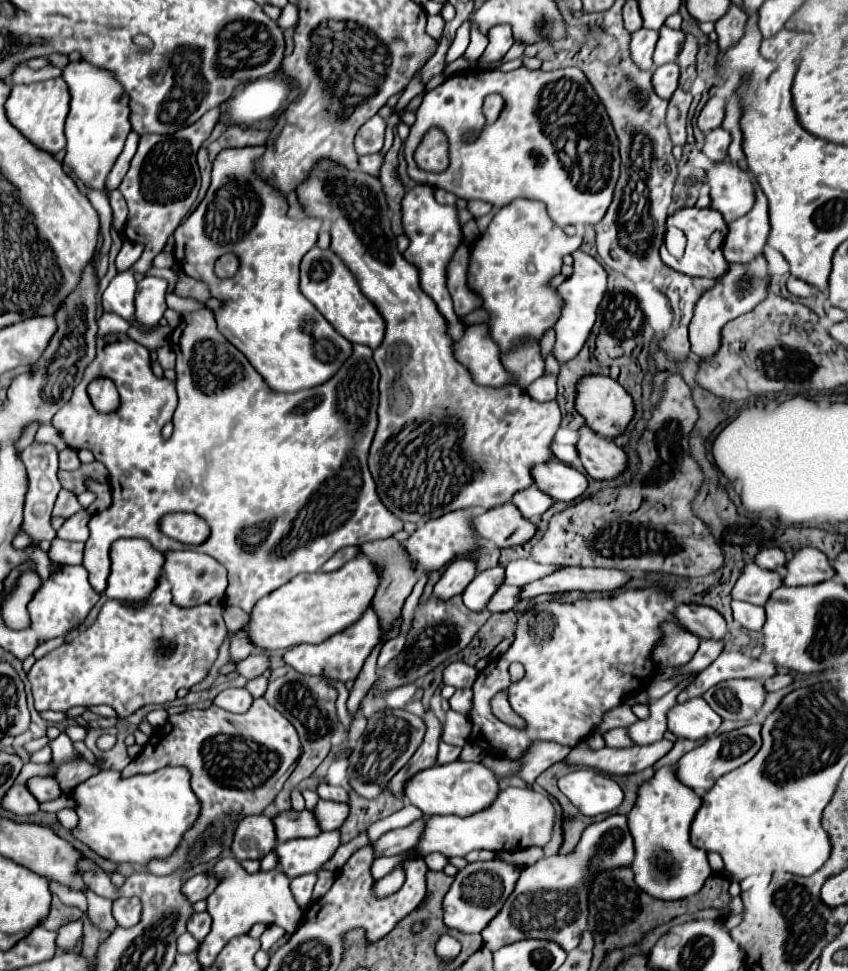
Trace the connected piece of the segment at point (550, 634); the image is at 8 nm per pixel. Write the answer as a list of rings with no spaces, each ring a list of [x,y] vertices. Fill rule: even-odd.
[[[647,587],[647,589],[623,589],[617,595],[595,597],[595,599],[579,599],[575,603],[559,603],[559,601],[539,601],[533,609],[525,611],[517,619],[517,629],[513,635],[513,643],[509,649],[493,659],[473,683],[473,709],[469,713],[471,719],[471,737],[477,747],[491,755],[519,759],[523,751],[537,739],[541,741],[555,741],[569,747],[575,747],[579,741],[589,737],[603,715],[613,707],[621,705],[625,697],[641,691],[641,675],[655,673],[655,665],[651,659],[653,647],[661,641],[661,625],[675,623],[681,627],[673,611],[665,611],[665,601],[671,601],[671,593],[661,587]],[[513,661],[523,663],[525,677],[517,683],[511,683],[509,665]],[[497,691],[509,691],[511,707],[527,721],[527,729],[515,729],[507,723],[501,723],[491,713],[491,699]]]

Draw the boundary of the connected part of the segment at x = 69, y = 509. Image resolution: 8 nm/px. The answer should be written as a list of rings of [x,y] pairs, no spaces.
[[[61,489],[59,491],[59,497],[55,501],[55,509],[53,509],[53,515],[59,515],[59,517],[71,517],[73,513],[77,513],[81,509],[77,497],[73,493],[69,493],[67,489]]]

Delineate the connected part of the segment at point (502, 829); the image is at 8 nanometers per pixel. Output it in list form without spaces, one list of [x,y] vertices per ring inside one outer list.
[[[509,787],[505,791],[499,791],[497,799],[489,807],[485,807],[473,815],[467,815],[467,817],[459,817],[459,815],[429,817],[425,821],[425,829],[423,829],[417,845],[411,851],[407,851],[407,857],[389,875],[385,875],[383,879],[377,879],[373,883],[373,895],[377,899],[383,899],[383,897],[397,893],[405,881],[405,871],[403,871],[405,861],[415,859],[415,857],[425,857],[433,851],[443,853],[445,857],[453,857],[453,855],[463,857],[465,853],[469,853],[473,849],[489,849],[489,851],[501,853],[501,851],[517,851],[519,847],[525,849],[531,845],[543,847],[551,839],[553,821],[555,821],[553,803],[549,801],[549,797],[533,791],[531,787],[523,787],[523,789]]]

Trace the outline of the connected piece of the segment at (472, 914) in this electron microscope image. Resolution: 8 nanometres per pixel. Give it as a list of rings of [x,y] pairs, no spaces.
[[[499,859],[483,861],[483,863],[469,863],[455,875],[445,899],[443,899],[443,923],[449,929],[457,929],[461,933],[479,933],[489,919],[495,917],[503,901],[515,887],[515,879],[519,877],[519,867],[503,863]]]

